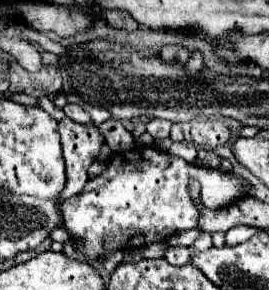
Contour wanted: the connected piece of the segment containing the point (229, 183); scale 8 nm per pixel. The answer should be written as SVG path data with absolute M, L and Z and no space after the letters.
M134 148L112 156L106 170L88 180L82 194L62 202L66 230L80 242L74 246L80 254L104 258L120 248L140 248L152 242L162 242L170 234L198 226L198 208L190 196L190 180L200 182L202 206L218 210L242 198L250 188L244 178L194 166L178 156L170 156L158 148Z

